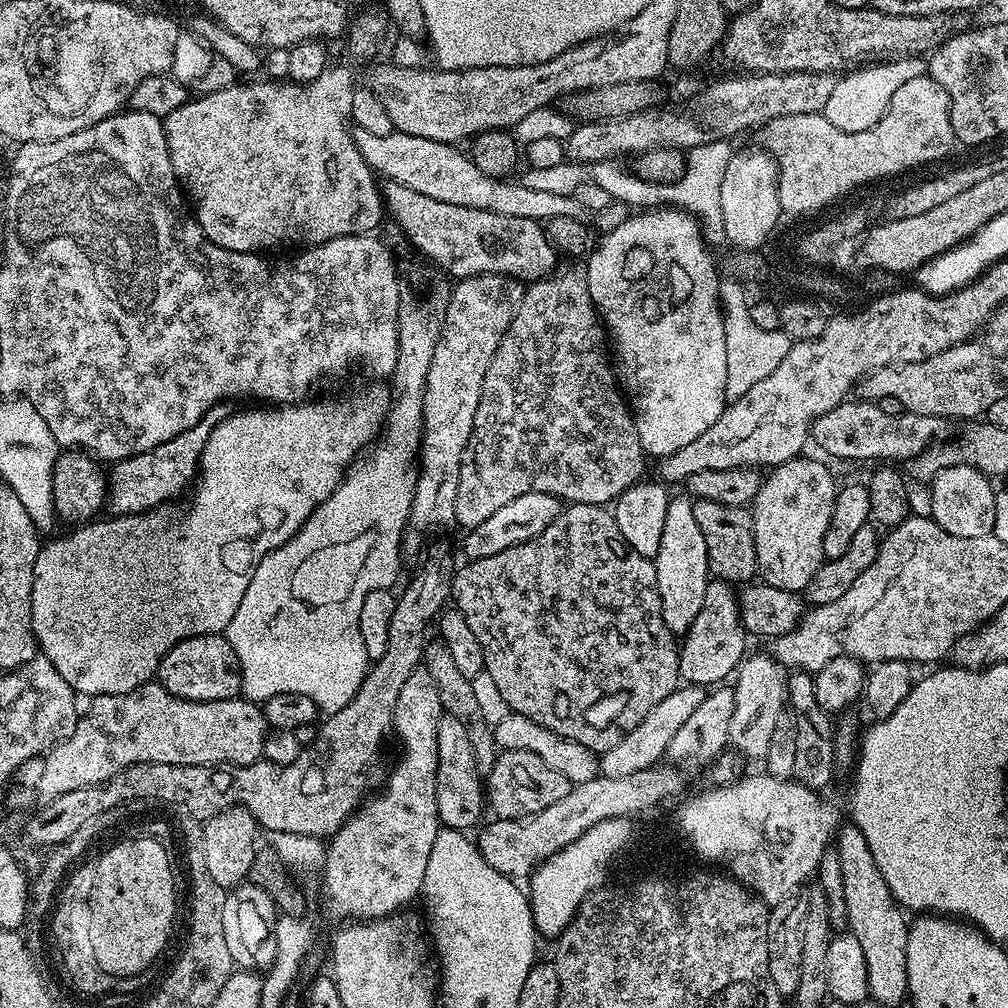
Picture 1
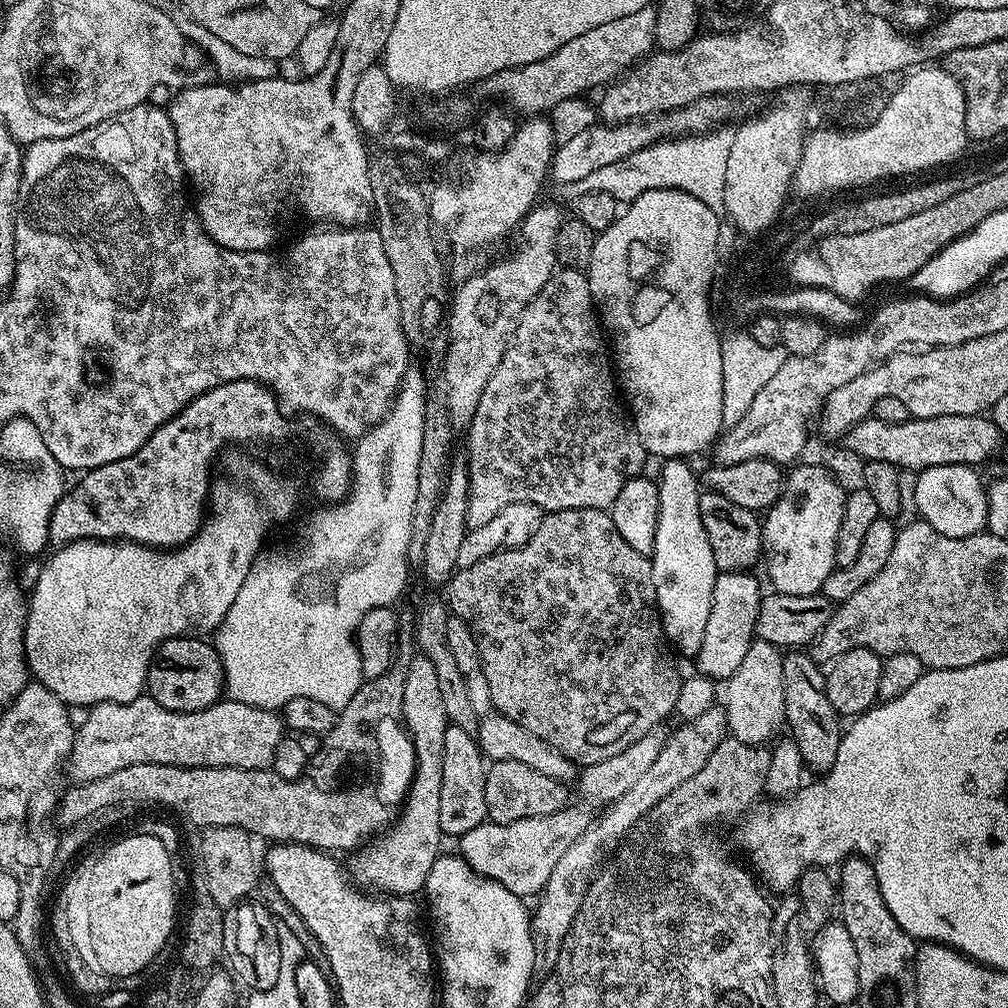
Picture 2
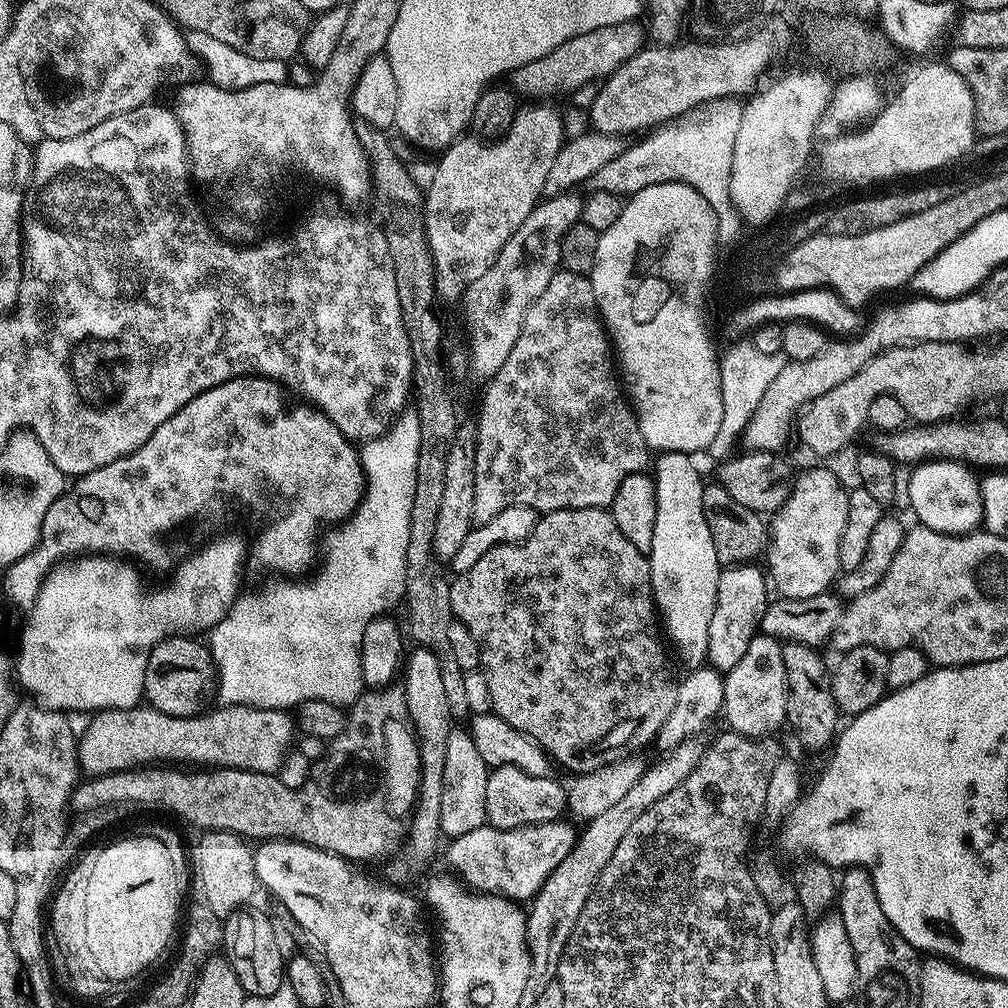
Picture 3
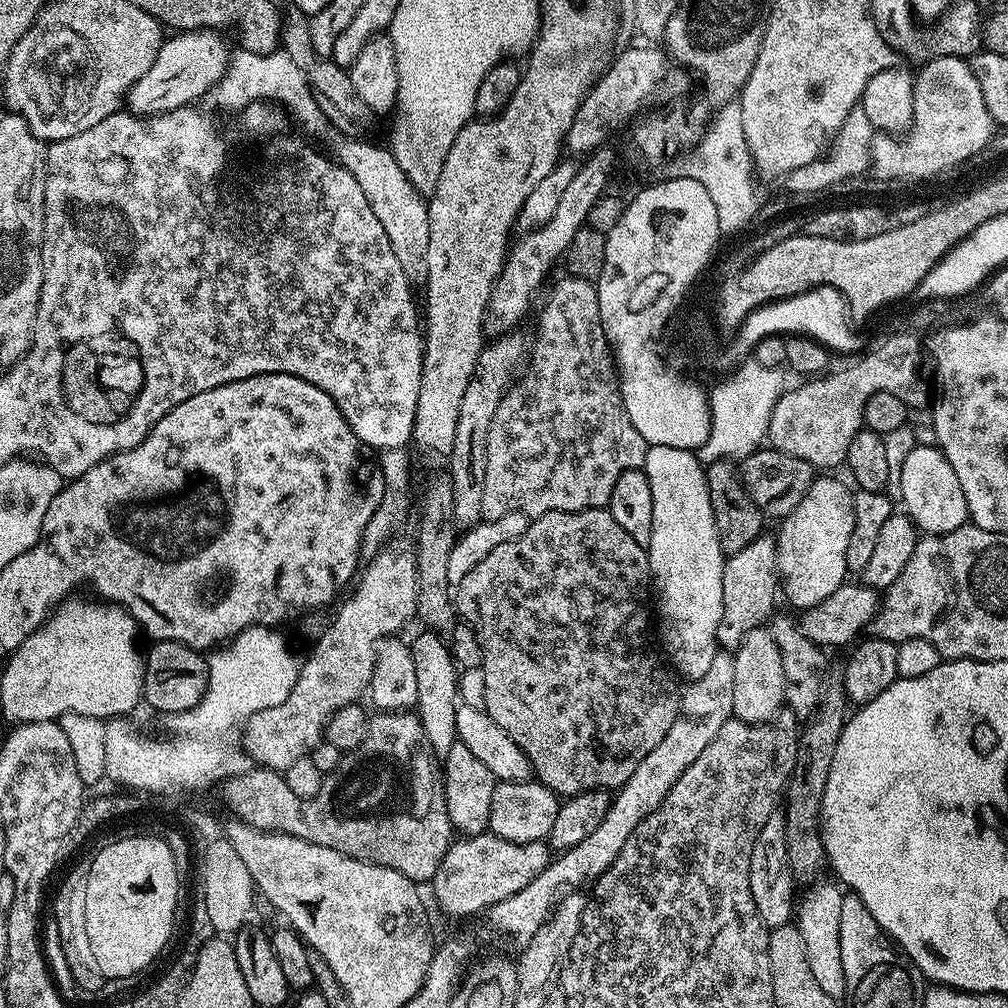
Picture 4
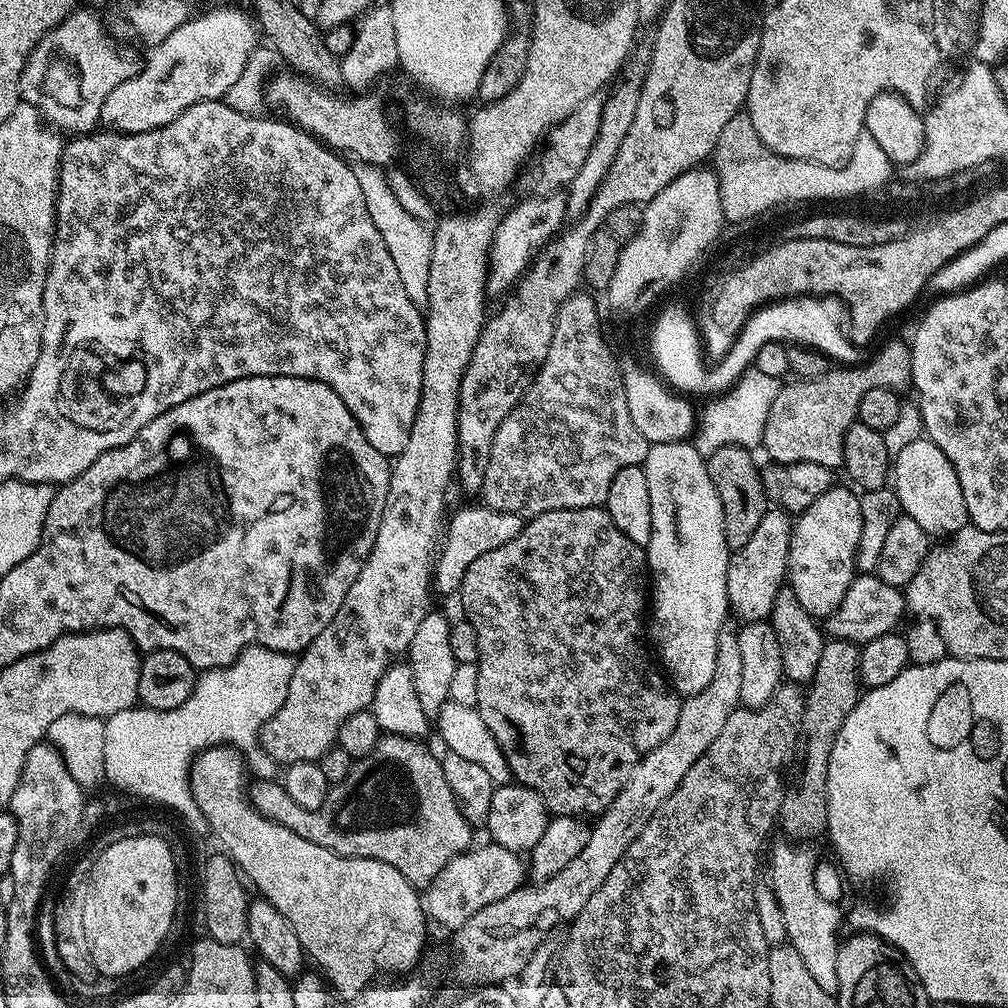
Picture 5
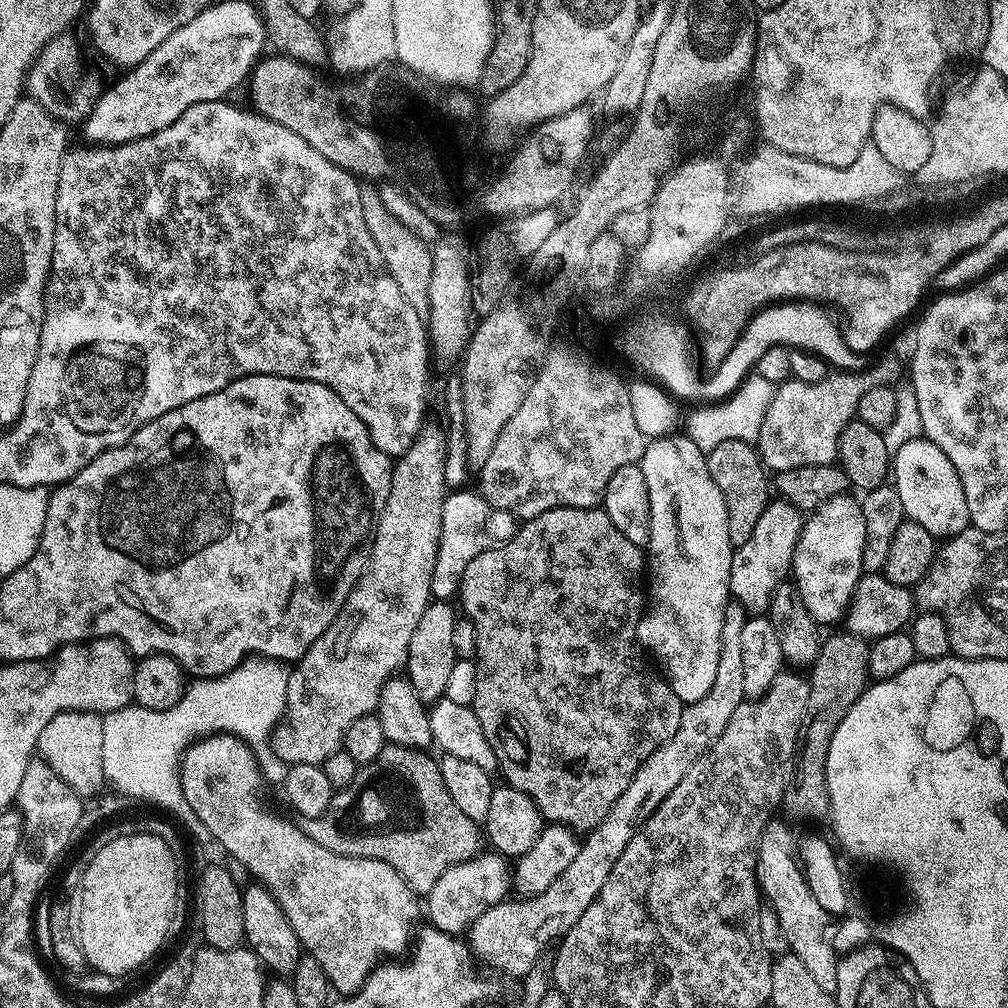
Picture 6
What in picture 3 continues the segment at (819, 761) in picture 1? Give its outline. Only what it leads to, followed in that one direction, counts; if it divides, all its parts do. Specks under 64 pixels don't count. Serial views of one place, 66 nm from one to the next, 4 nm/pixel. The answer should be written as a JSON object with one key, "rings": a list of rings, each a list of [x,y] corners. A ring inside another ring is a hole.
{"rings":[[[790,640],[782,643],[782,666],[786,666],[786,724],[789,729],[792,727],[793,734],[804,748],[827,749],[838,736],[838,709],[832,693],[832,673],[830,664],[820,654],[802,642]]]}

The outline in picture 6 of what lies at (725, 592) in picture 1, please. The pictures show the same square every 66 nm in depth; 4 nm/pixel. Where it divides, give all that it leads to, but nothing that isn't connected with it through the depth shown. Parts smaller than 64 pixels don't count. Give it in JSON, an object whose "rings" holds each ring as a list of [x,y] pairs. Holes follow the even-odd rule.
{"rings":[[[769,499],[762,518],[746,542],[742,542],[732,553],[728,591],[740,601],[749,614],[767,613],[774,590],[783,580],[789,579],[792,571],[794,550],[798,546],[800,532],[804,529],[805,517],[800,509],[788,499]]]}

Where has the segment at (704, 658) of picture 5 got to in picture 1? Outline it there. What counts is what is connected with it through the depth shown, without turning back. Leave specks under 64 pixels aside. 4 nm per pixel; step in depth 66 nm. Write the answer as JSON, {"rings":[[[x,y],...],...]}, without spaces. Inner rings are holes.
{"rings":[[[684,494],[673,495],[669,499],[666,526],[662,530],[662,546],[658,546],[658,554],[654,558],[658,594],[662,598],[662,618],[674,634],[688,632],[694,618],[698,618],[710,579],[706,538],[702,538],[702,530],[694,519],[692,506],[693,501]]]}

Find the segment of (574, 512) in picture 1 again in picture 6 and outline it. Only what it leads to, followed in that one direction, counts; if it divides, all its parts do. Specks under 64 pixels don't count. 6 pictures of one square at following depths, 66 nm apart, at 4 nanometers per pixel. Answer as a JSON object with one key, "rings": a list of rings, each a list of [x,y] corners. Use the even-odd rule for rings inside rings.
{"rings":[[[603,507],[546,510],[532,520],[523,521],[504,544],[478,554],[478,558],[466,566],[460,579],[459,600],[463,615],[473,623],[476,631],[474,661],[477,681],[470,707],[482,726],[482,734],[486,734],[486,742],[490,742],[490,750],[494,750],[499,775],[504,775],[503,783],[514,790],[522,790],[522,794],[530,797],[545,821],[563,824],[577,834],[591,832],[602,822],[602,818],[606,818],[606,814],[610,814],[614,802],[622,798],[622,790],[630,786],[634,774],[638,774],[646,758],[650,758],[650,754],[654,754],[654,750],[658,750],[658,746],[662,746],[662,742],[678,730],[685,706],[678,694],[674,694],[667,679],[650,663],[636,639],[638,622],[646,607],[646,556],[641,545],[630,542],[630,538],[626,538],[626,534],[610,522],[610,514],[606,514]]]}

